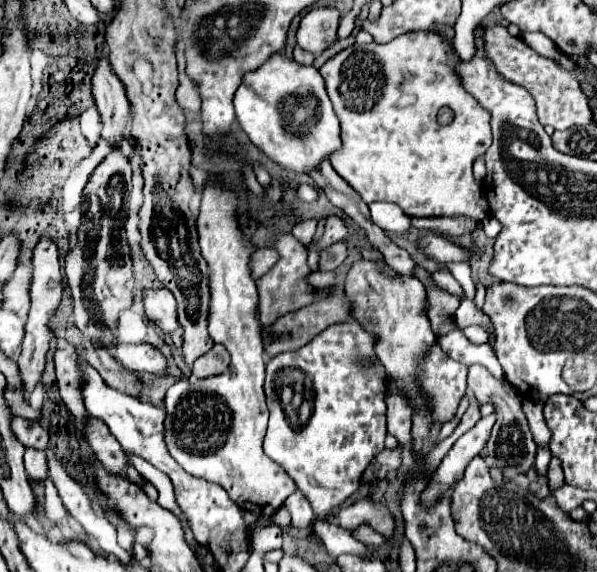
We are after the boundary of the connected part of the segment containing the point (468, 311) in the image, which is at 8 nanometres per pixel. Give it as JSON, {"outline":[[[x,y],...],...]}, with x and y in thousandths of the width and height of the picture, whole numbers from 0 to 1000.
{"outline":[[[774,528],[771,538],[764,542],[764,563],[767,563],[767,556],[777,556],[781,566],[784,563],[787,566],[804,566],[814,580],[827,580],[827,566],[821,563],[821,556],[804,538],[797,538],[794,528]]]}

